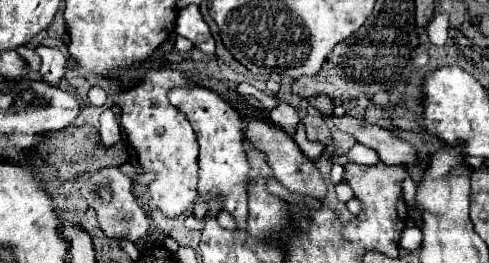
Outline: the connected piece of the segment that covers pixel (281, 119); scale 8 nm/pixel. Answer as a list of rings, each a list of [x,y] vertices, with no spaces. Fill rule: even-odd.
[[[278,102],[278,106],[270,112],[270,120],[272,120],[274,124],[282,126],[282,130],[284,130],[286,134],[292,136],[296,124],[300,122],[300,116],[296,114],[296,110],[294,110],[290,104],[286,104],[286,102]]]

